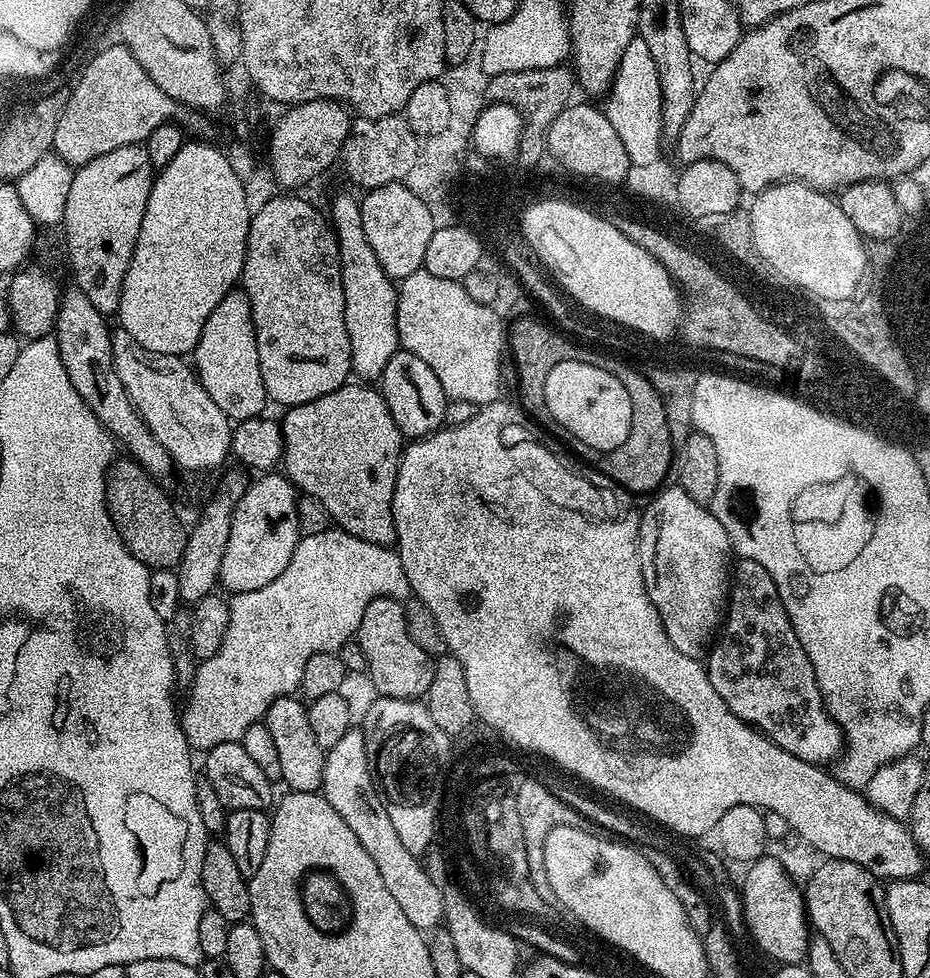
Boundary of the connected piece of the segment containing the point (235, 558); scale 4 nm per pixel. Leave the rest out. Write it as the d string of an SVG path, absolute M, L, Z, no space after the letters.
M264 474L259 478L261 480L253 479L249 483L246 494L241 498L240 503L237 504L234 510L234 518L232 519L232 525L230 526L230 542L226 542L226 554L222 554L222 566L220 567L219 583L225 584L229 588L229 593L235 594L238 592L249 592L250 590L262 590L262 586L267 586L269 582L274 582L274 578L278 578L278 574L282 574L282 570L286 570L286 566L290 562L290 558L294 554L296 549L296 543L300 541L302 535L300 531L300 519L298 517L298 492L294 487L291 480L287 475L279 474L280 476L274 476L276 474Z

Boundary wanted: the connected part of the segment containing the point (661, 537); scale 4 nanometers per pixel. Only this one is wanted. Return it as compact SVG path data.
M678 486L667 488L651 497L653 500L649 502L648 509L644 508L639 517L640 569L650 602L654 602L662 618L662 626L666 626L668 640L674 642L674 646L682 650L684 656L700 658L709 651L714 637L721 631L722 621L726 616L726 601L730 589L730 561L734 553L722 522L718 522L711 507L694 502L694 498L690 498L690 494L686 494Z

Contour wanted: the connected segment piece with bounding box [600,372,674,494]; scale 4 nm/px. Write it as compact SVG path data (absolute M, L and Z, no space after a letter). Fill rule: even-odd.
M641 372L637 379L626 379L620 376L616 378L625 387L630 399L630 431L622 446L616 447L601 459L600 469L622 490L630 494L637 494L636 492L650 494L665 483L663 480L667 474L669 476L674 464L664 404L645 373Z

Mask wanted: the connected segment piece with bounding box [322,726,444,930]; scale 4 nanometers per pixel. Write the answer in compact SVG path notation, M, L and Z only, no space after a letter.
M359 727L349 728L346 734L342 734L339 742L334 742L334 746L327 749L322 794L326 802L330 802L334 810L338 810L342 822L350 826L354 838L362 842L362 850L366 850L366 854L374 858L374 866L378 866L378 874L382 874L382 882L386 882L386 890L390 890L394 902L402 906L402 914L410 918L415 928L435 929L439 925L436 923L444 920L444 899L438 886L434 886L427 867L422 866L414 854L400 848L398 833L394 826L390 826L386 806L380 793L376 791L376 782L368 766L364 734Z

